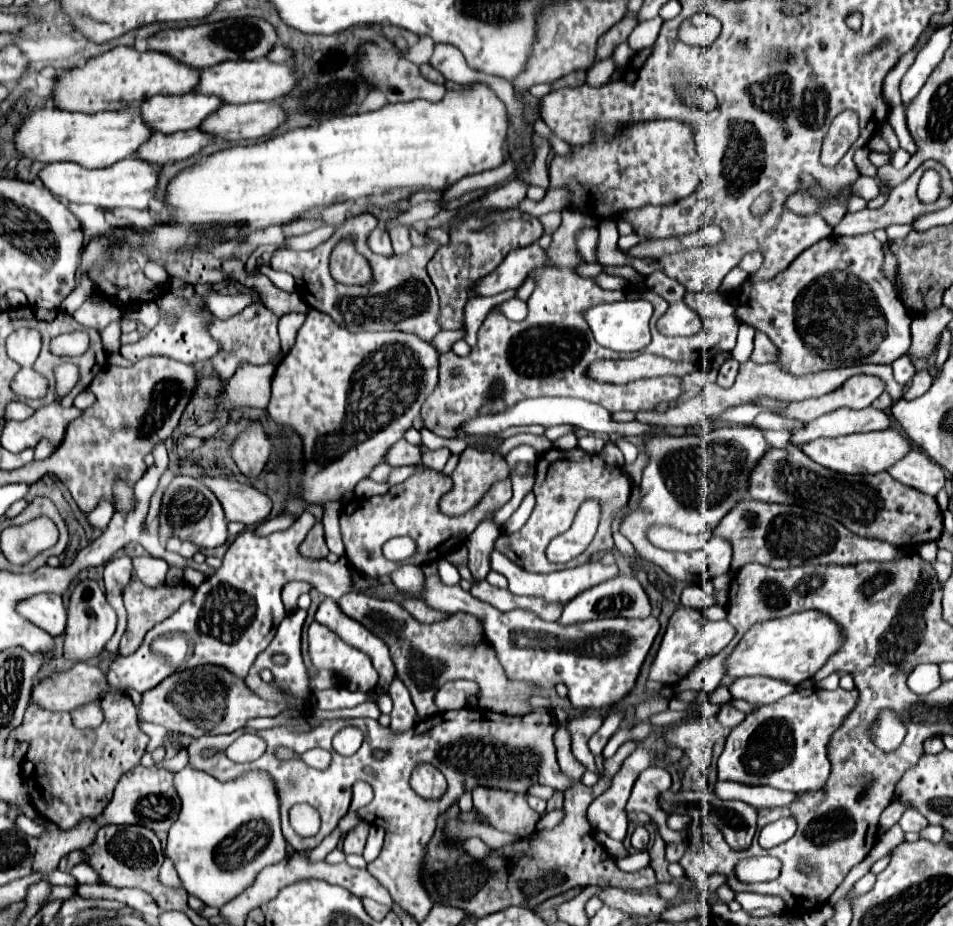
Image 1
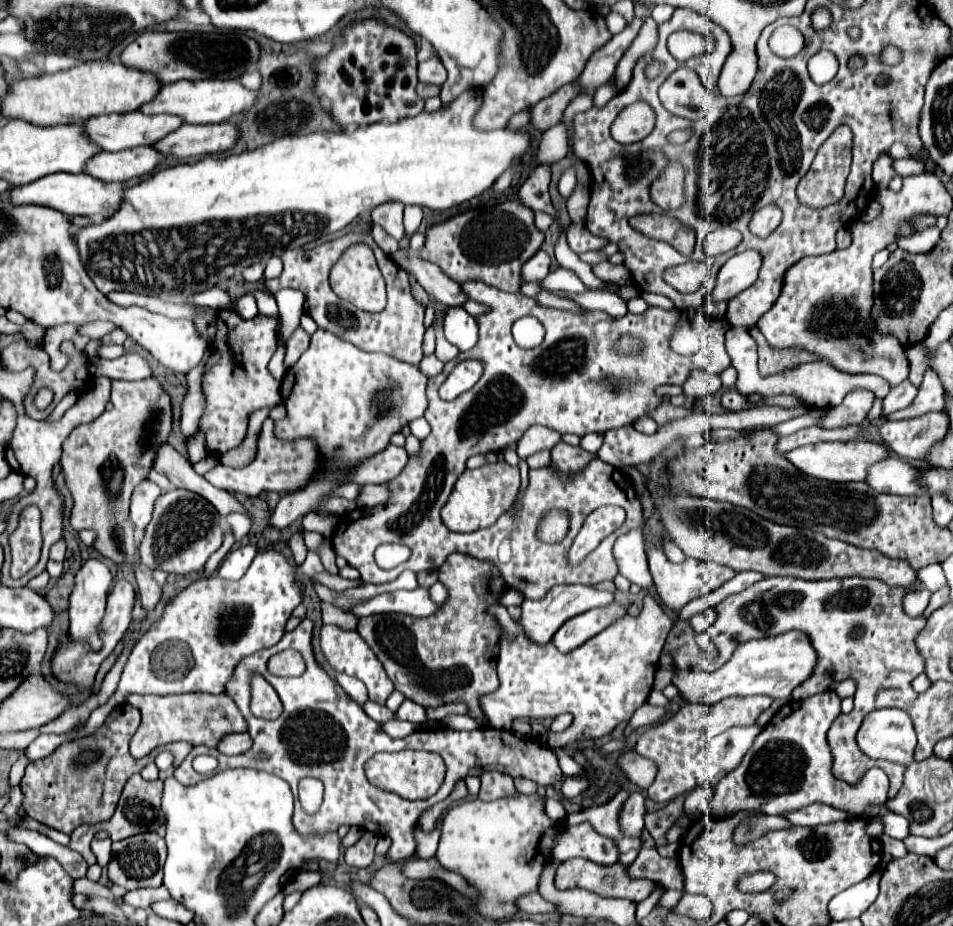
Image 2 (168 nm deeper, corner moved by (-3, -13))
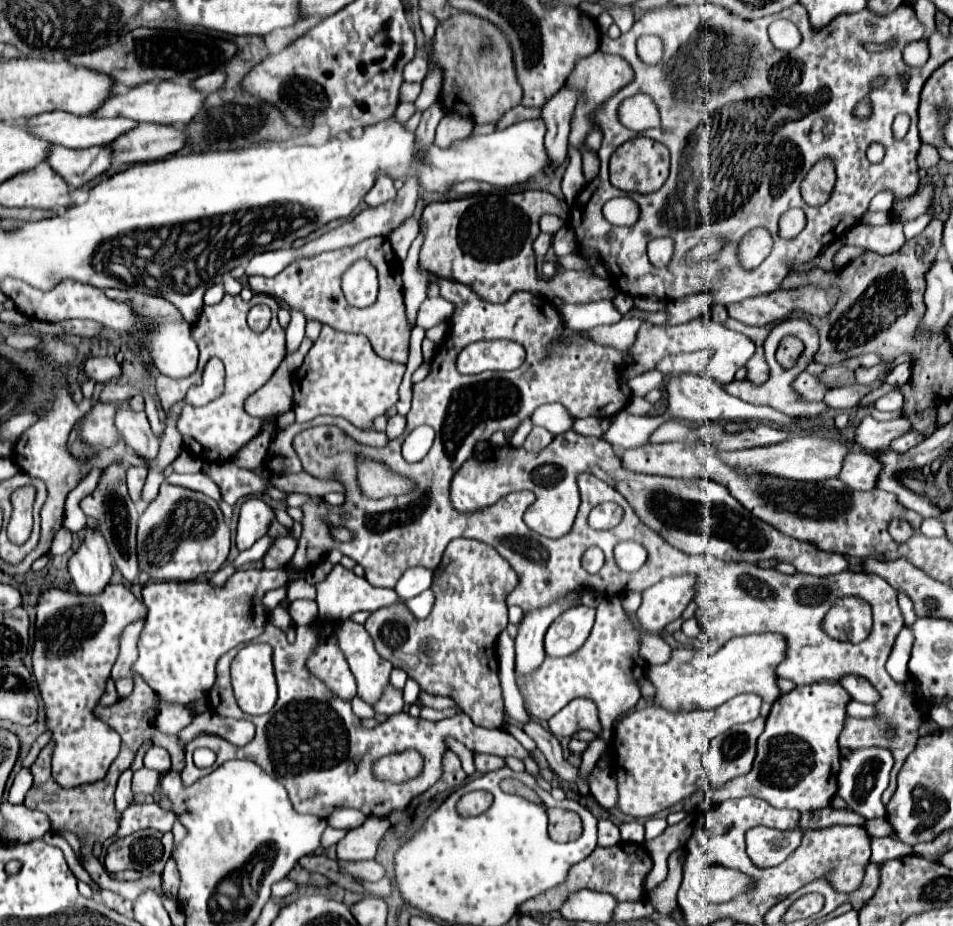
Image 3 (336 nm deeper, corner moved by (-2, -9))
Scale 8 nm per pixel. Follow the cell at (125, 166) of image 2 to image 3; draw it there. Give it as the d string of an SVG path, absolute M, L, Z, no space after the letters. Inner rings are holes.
M53 145L47 163L75 189L83 187L91 179L107 173L111 169L111 147L91 147L91 149L67 149Z

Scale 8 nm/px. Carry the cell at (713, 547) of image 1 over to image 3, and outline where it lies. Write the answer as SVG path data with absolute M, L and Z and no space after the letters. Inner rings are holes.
M685 573L677 577L665 577L653 587L643 591L643 603L637 609L637 621L641 629L655 633L675 621L689 601L695 597L695 577Z

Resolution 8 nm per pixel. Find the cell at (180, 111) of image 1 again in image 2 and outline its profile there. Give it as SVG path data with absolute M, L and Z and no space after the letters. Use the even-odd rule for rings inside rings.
M138 111L122 113L122 115L100 115L100 117L88 117L84 121L84 135L96 143L100 149L106 151L122 151L138 145L154 145L160 141L160 137L166 137L170 131L178 129L182 125L180 117L172 115L142 115Z

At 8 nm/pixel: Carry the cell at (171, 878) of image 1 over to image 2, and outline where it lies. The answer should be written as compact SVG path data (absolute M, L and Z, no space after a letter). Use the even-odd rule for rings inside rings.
M158 887L158 889L134 889L134 891L126 891L122 893L122 901L132 905L132 907L142 907L142 909L150 909L152 903L156 901L162 901L162 899L170 899L170 893L168 889Z

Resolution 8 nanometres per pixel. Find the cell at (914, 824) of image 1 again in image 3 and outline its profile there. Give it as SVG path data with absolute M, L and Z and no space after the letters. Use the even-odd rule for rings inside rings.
M859 749L859 751L841 751L841 769L837 775L839 781L839 797L845 799L847 807L859 815L863 815L865 819L885 819L887 817L887 809L881 801L883 791L889 785L889 771L893 767L893 757L887 749Z

